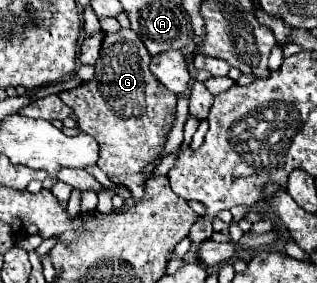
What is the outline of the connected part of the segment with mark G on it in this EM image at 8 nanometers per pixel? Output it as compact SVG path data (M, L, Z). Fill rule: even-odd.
M119 29L117 33L105 33L105 41L101 43L99 59L95 63L95 75L91 81L85 81L73 89L61 91L61 101L65 101L73 113L77 115L79 129L91 135L99 143L99 169L107 175L123 175L123 173L141 173L141 169L155 161L163 151L167 141L167 133L175 121L175 103L177 95L169 93L149 71L151 55L145 49L143 41L131 29Z

